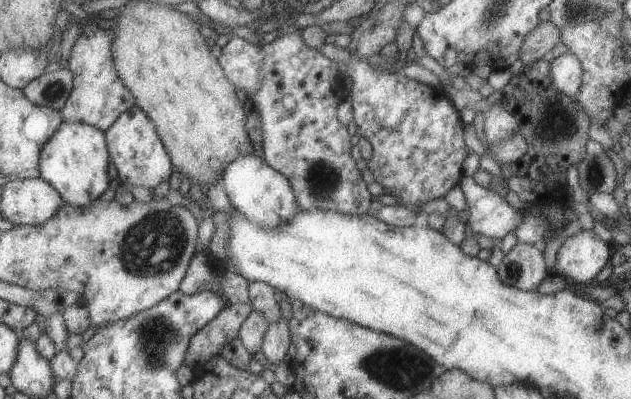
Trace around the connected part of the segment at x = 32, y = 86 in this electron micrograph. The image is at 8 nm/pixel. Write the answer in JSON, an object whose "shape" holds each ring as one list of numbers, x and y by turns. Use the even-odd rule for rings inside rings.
{"shape":[[52,67,23,89,23,95,32,104,61,111,72,90,72,75,67,67]]}

